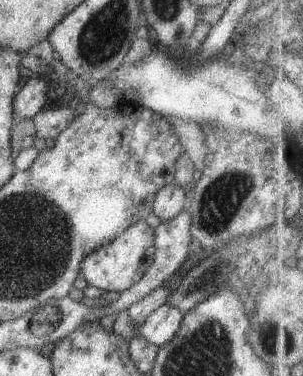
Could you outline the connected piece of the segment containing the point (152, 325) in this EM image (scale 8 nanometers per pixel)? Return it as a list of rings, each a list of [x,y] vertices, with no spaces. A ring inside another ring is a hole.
[[[164,304],[157,307],[153,312],[148,314],[137,331],[156,347],[164,345],[172,339],[176,330],[180,327],[183,314],[177,307],[170,304]]]

